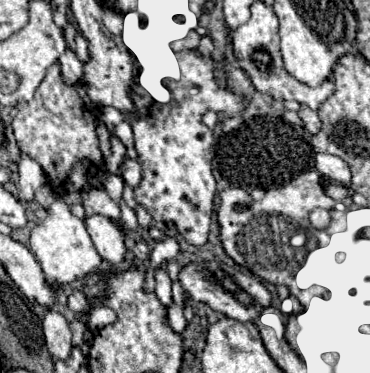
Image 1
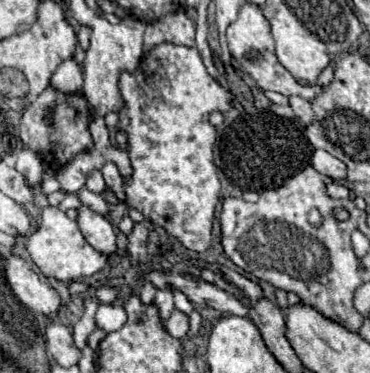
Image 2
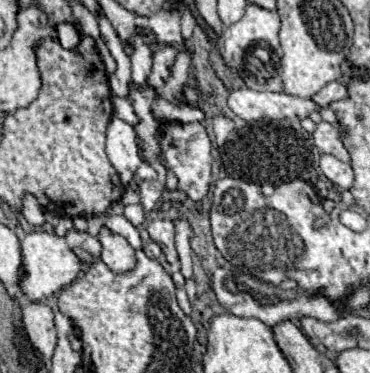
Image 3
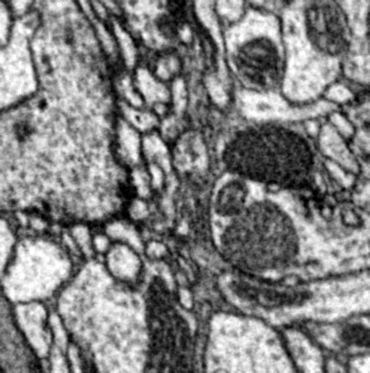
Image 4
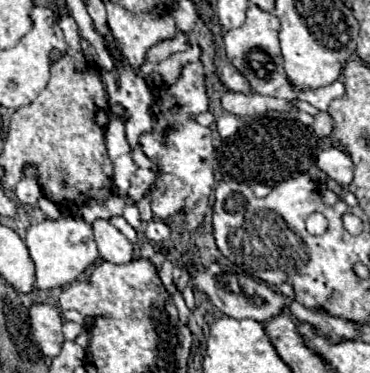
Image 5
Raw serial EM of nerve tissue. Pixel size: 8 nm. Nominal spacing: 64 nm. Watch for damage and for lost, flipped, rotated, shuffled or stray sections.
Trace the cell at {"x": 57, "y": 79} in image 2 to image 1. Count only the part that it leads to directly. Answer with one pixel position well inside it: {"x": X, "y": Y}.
{"x": 72, "y": 69}

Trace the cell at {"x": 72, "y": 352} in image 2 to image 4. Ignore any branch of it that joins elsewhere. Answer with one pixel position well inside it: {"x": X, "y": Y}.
{"x": 32, "y": 318}

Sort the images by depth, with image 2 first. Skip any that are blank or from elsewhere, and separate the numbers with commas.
2, 1, 5, 3, 4

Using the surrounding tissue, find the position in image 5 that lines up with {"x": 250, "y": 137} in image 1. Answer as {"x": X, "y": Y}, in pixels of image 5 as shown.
{"x": 253, "y": 135}

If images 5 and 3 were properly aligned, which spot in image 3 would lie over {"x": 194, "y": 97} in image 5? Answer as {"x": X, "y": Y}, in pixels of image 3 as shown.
{"x": 194, "y": 95}

